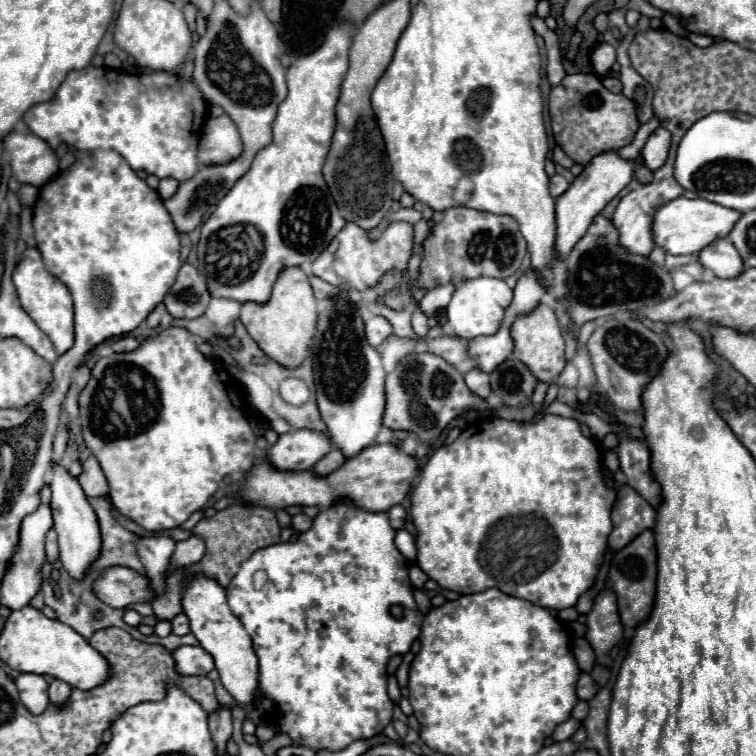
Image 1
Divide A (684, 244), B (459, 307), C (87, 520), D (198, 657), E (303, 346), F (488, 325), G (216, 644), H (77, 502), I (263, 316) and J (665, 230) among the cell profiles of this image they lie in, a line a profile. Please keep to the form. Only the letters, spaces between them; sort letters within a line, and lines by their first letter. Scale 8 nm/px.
A J
B F
C H
D
E I
G

